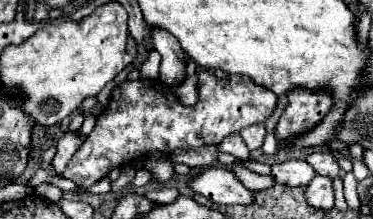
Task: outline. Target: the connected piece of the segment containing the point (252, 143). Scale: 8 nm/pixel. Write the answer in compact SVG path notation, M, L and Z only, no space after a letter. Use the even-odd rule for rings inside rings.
M250 125L246 129L242 129L240 137L246 141L248 149L262 149L262 143L264 143L264 137L266 137L266 129L264 125Z

